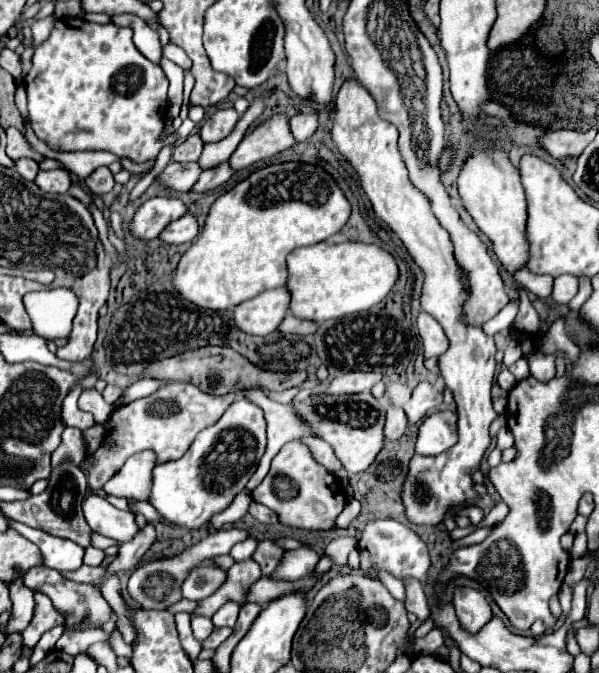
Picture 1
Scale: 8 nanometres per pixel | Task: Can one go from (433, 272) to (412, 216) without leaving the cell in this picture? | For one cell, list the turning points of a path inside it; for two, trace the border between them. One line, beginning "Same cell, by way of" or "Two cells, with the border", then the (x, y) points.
Same cell, by way of (430, 242)

